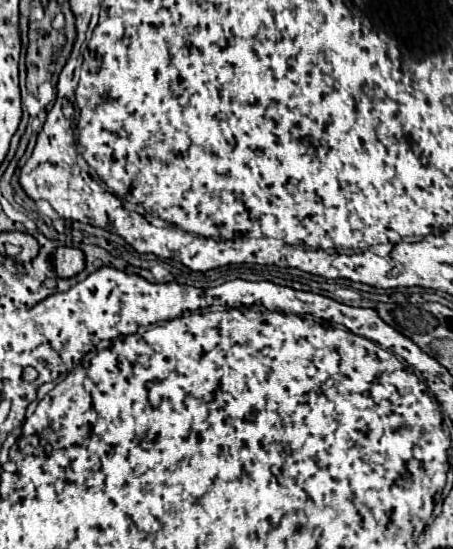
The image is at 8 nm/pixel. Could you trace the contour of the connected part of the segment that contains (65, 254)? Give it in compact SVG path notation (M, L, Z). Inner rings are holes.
M57 247L53 255L53 267L59 277L75 277L85 269L85 255L73 247Z

